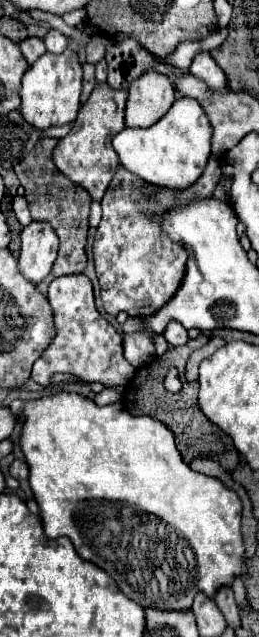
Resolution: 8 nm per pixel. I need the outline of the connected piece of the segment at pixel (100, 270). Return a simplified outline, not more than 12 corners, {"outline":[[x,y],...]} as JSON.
{"outline":[[120,165],[92,253],[104,311],[150,317],[188,253],[140,213],[162,193]]}

